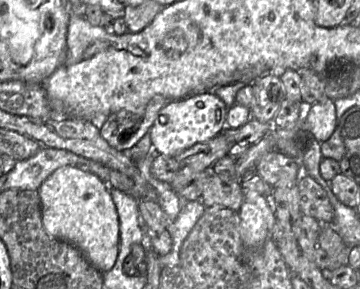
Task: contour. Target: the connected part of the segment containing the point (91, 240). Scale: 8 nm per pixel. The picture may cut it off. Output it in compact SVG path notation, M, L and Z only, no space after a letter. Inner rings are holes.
M63 166L37 190L46 233L74 245L102 273L113 268L119 252L119 219L110 189L106 182L92 173Z

